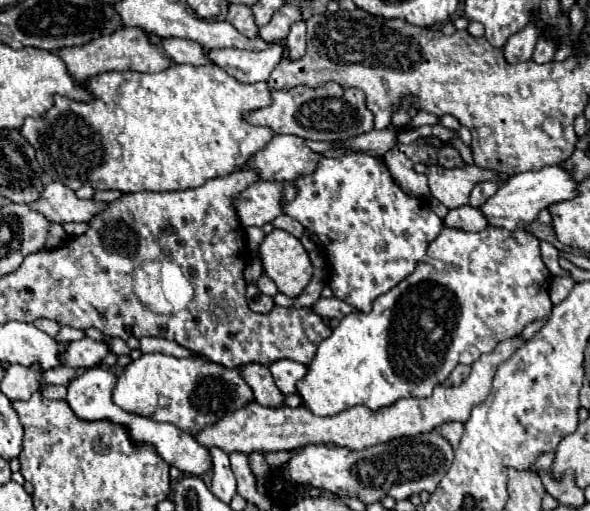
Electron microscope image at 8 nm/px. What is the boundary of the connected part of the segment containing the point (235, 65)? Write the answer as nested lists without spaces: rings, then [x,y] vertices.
[[[272,43],[262,51],[242,51],[242,49],[212,49],[208,57],[214,65],[222,67],[228,75],[242,83],[268,81],[272,69],[280,63],[284,55],[284,43]]]

